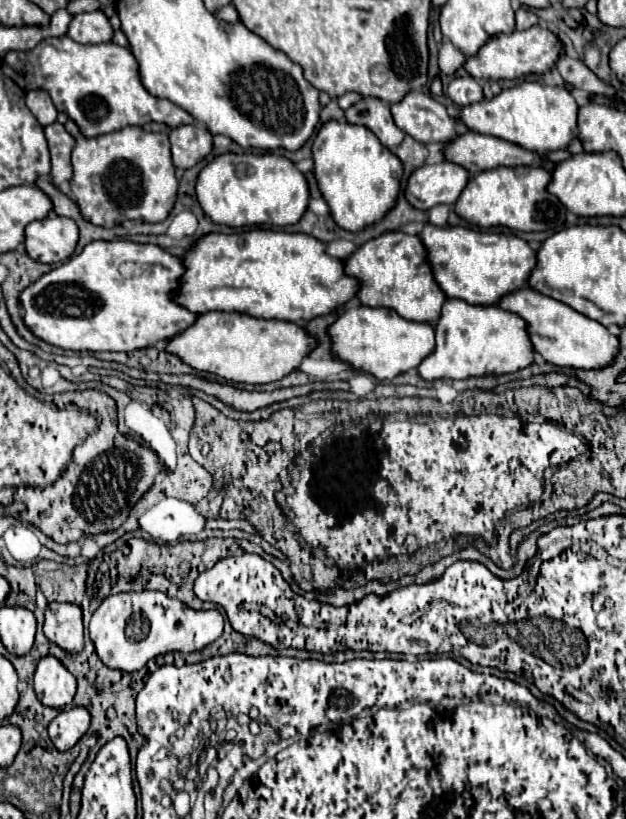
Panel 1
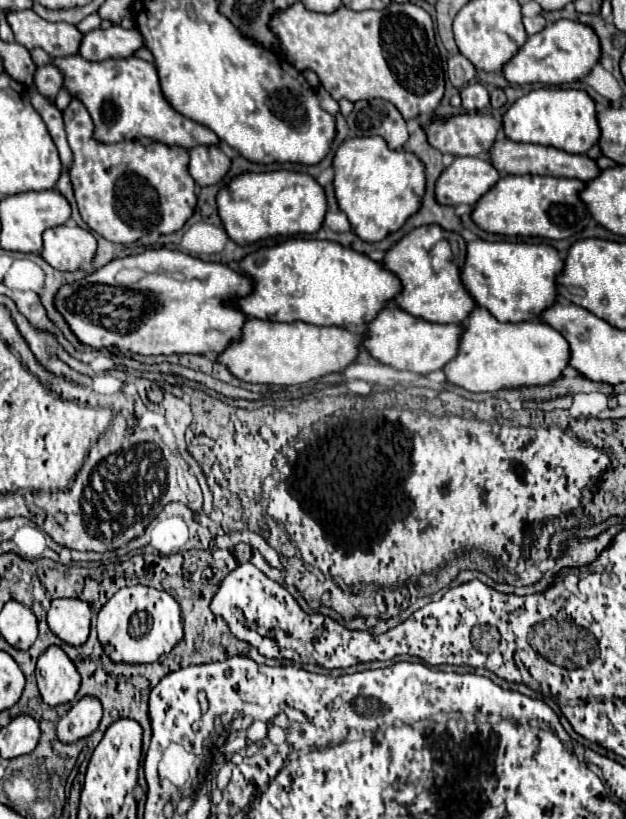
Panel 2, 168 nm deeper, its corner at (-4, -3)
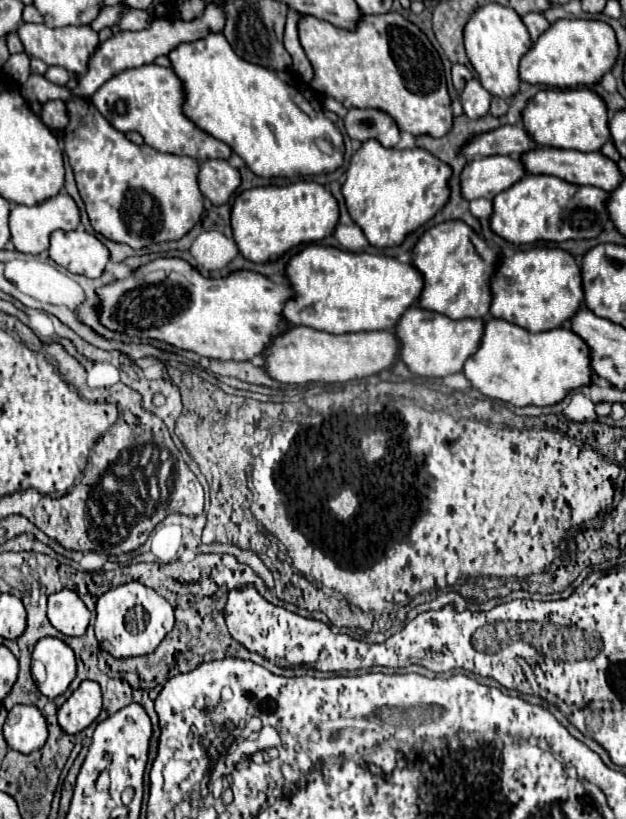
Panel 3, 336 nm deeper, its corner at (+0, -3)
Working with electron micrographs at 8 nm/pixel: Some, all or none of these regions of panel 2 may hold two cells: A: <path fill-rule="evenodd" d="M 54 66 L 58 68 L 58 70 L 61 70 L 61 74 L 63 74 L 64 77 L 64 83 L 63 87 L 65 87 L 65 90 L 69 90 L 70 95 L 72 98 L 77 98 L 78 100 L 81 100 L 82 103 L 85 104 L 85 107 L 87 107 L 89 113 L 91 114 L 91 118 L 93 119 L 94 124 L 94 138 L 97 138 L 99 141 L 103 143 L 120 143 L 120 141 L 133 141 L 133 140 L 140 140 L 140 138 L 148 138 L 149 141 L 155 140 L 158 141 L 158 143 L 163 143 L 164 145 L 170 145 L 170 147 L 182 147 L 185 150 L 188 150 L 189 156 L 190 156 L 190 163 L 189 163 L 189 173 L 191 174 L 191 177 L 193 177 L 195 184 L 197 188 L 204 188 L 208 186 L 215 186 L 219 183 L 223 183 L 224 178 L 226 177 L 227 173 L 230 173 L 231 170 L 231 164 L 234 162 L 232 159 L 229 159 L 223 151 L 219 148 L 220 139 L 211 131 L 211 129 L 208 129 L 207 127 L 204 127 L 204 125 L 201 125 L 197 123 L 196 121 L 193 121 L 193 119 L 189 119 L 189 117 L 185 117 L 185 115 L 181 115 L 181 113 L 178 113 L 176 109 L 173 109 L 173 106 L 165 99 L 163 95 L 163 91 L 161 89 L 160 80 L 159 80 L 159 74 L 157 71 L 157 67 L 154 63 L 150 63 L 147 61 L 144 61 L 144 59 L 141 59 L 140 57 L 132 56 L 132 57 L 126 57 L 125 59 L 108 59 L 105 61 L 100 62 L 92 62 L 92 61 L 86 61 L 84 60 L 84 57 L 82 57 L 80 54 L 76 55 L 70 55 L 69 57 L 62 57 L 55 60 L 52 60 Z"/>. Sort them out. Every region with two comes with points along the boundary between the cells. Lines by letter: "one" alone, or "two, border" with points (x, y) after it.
A: two, border (218, 146), (214, 144), (209, 146), (201, 144), (188, 150)

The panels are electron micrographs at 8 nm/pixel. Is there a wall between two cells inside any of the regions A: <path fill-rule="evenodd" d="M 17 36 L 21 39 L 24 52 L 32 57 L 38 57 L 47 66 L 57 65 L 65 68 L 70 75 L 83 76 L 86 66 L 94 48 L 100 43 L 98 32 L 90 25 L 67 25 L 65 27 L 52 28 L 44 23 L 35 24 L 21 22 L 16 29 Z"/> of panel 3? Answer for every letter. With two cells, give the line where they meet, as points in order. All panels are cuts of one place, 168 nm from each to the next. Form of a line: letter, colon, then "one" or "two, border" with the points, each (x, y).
A: one

